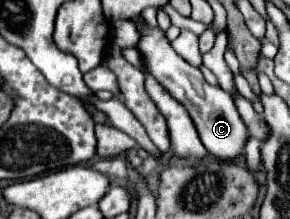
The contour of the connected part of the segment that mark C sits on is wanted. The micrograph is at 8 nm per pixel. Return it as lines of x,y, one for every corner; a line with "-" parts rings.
133,19
139,31
139,41
137,41
137,51
143,59
143,67
145,73
153,75
157,79
157,83
161,83
169,95
173,99
177,99
187,113
191,115
197,133
205,145
205,149
215,155
217,159
235,159
241,155
245,141
247,141
247,125
243,123
243,119
237,115
237,107
233,107
233,99
229,93
225,93
221,87
213,87
209,85
201,71
193,65
189,65
183,57
179,57
175,53
175,49
171,47
169,39
165,37
165,31
161,31
159,27
151,27
147,23
141,23
137,19

